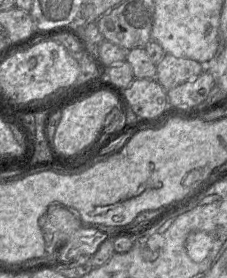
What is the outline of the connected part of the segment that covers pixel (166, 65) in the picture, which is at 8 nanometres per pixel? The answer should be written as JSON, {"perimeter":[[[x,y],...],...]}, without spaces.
{"perimeter":[[[165,54],[156,65],[156,80],[166,90],[170,90],[200,75],[205,66],[198,61]]]}

